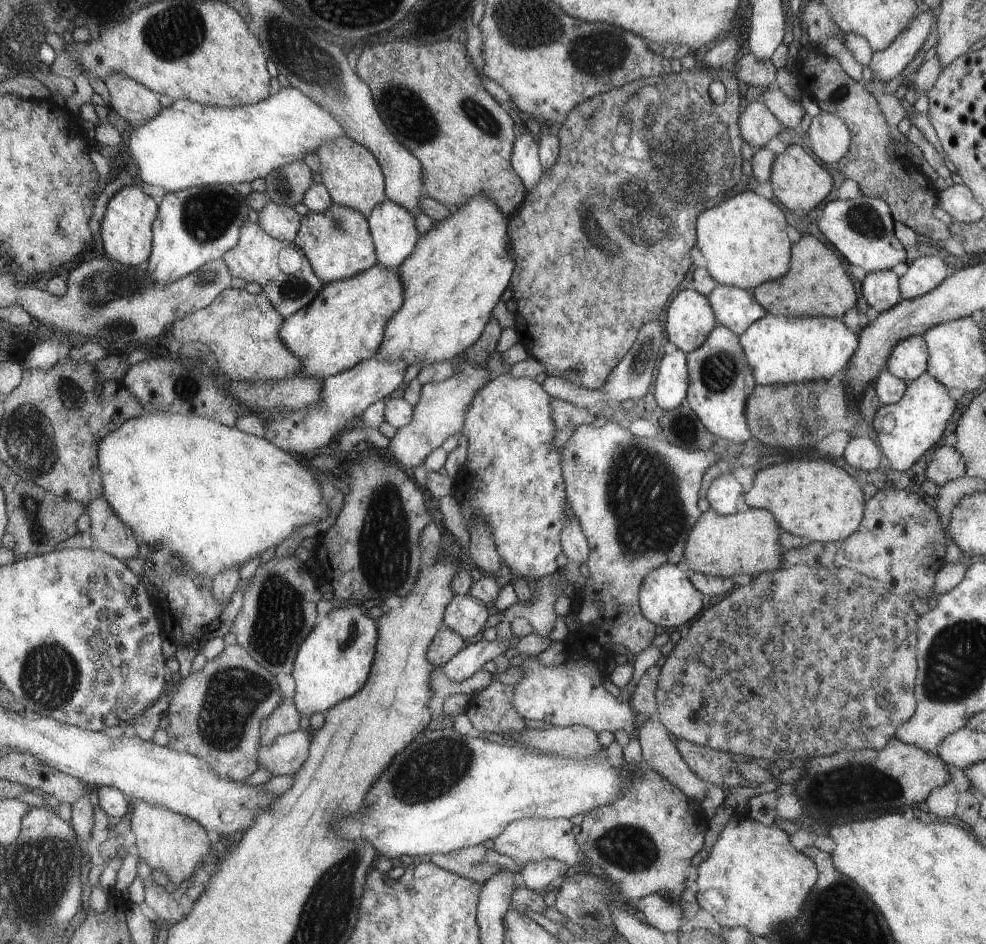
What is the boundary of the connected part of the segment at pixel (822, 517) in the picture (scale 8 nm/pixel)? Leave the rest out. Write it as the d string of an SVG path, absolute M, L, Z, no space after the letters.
M787 459L754 472L751 488L742 496L749 507L768 510L782 532L828 543L846 539L862 522L863 496L855 480L832 461Z

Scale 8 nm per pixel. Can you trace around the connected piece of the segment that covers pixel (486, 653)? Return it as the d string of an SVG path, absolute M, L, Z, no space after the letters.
M481 637L470 640L465 648L441 665L441 670L451 682L461 682L475 674L488 660L508 648L517 647L517 641L518 638L515 637L506 642L497 642L496 638L486 641Z

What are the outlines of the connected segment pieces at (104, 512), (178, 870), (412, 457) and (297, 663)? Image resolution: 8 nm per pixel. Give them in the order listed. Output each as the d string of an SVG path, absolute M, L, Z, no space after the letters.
M104 494L88 506L87 512L92 518L93 547L124 561L138 555L138 542L132 528L119 518Z
M136 800L133 804L129 831L136 838L139 860L145 862L148 867L158 868L166 874L169 882L179 885L194 874L193 870L201 866L205 858L208 858L207 862L213 862L213 856L207 856L211 850L209 838L196 820L144 800Z
M466 363L462 370L451 374L442 382L425 383L419 391L419 400L412 406L413 412L409 424L398 428L389 445L383 449L385 455L392 456L404 470L413 470L413 466L422 464L425 456L435 450L451 435L457 435L463 428L467 409L475 393L488 381L486 366Z
M343 603L342 607L331 609L329 614L319 619L310 634L306 636L305 642L298 648L294 658L293 670L290 672L295 683L294 705L301 716L305 715L309 718L315 712L323 712L323 710L331 708L333 704L337 704L339 700L349 698L357 690L361 690L361 686L367 680L369 666L373 660L375 638L378 638L378 628L375 628L373 619L365 616L359 610L358 604Z

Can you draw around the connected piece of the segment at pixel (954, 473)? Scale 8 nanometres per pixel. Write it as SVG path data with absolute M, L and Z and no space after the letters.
M938 446L933 458L925 467L924 478L931 480L937 487L955 480L965 474L966 466L959 452L952 446Z

